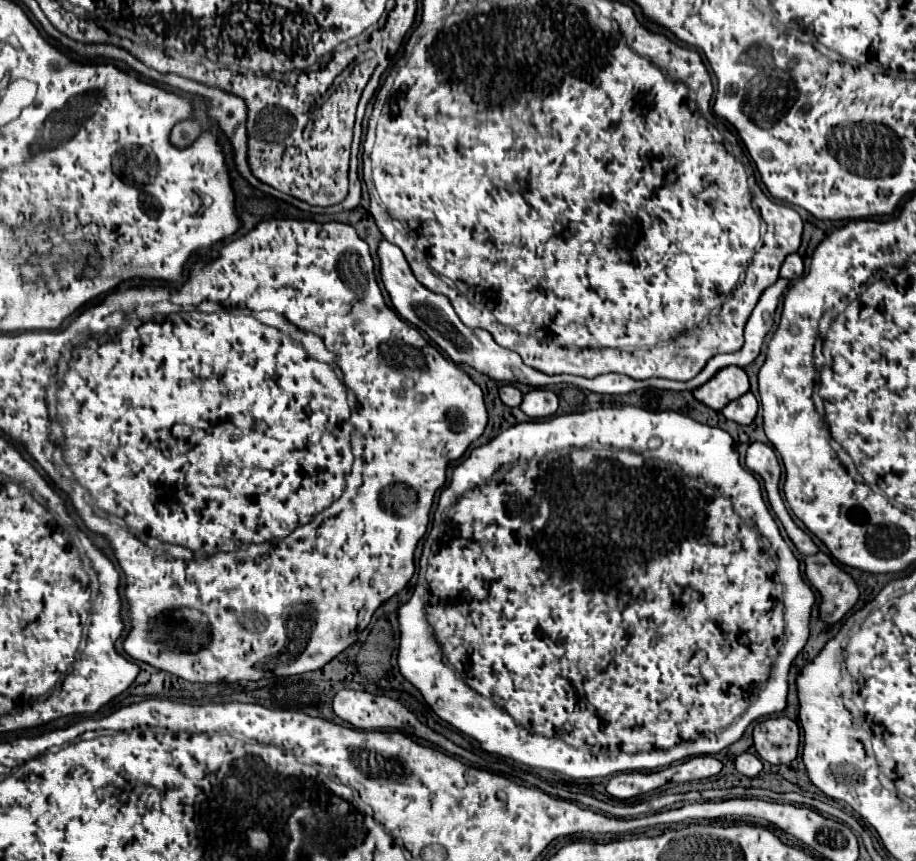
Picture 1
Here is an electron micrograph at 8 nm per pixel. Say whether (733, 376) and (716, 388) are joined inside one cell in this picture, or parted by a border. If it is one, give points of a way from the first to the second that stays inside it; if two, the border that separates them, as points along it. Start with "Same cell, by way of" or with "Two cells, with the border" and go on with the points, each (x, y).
Same cell, by way of (726, 386)

